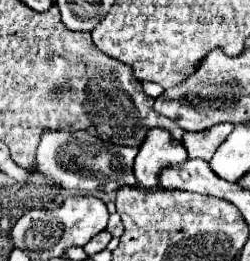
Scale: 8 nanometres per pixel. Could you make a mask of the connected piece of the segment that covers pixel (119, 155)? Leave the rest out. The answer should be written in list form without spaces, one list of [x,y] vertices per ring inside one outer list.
[[[51,131],[41,133],[33,173],[49,177],[57,187],[67,191],[117,191],[123,185],[135,185],[133,159],[137,149],[111,145],[87,131]]]

